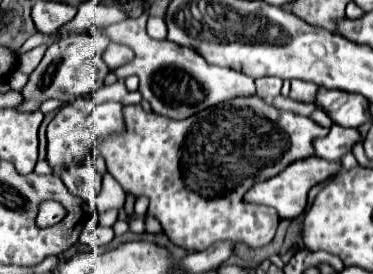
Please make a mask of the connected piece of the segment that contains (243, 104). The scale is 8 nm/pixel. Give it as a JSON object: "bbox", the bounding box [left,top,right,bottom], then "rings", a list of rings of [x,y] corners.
{"bbox":[99,96,329,250],"rings":[[[257,96],[233,98],[185,120],[169,120],[167,116],[145,112],[139,104],[125,106],[123,116],[125,132],[119,132],[113,138],[105,136],[99,146],[107,162],[107,170],[125,192],[131,192],[133,196],[147,196],[151,200],[149,214],[163,222],[163,232],[169,240],[185,250],[205,250],[219,240],[245,242],[253,248],[267,246],[275,236],[279,216],[273,208],[261,208],[245,202],[245,192],[253,184],[277,176],[291,162],[313,156],[313,140],[329,134],[327,128],[315,124],[311,118],[267,106],[267,102]]]}

